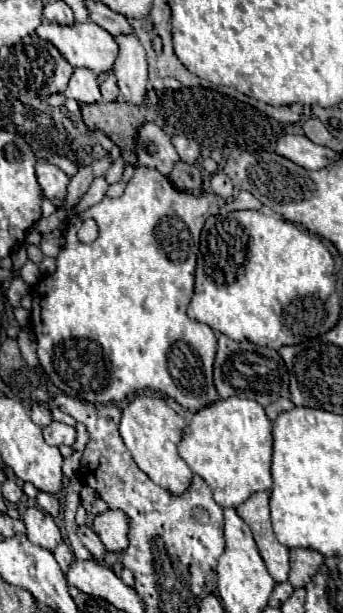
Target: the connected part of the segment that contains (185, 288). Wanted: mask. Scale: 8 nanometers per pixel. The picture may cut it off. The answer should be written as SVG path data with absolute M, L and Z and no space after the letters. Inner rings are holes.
M136 167L134 177L128 181L120 197L104 197L98 205L81 215L82 221L92 218L98 223L100 235L94 243L80 243L74 227L66 231L66 245L58 255L56 273L35 285L30 311L37 356L46 375L58 385L58 389L88 403L124 401L128 395L152 389L176 399L190 413L218 401L212 377L214 355L218 349L216 335L208 325L190 321L186 315L188 303L194 295L200 231L210 213L218 213L214 193L194 197L178 191L156 169ZM104 355L106 361L112 363L110 369L104 367Z

